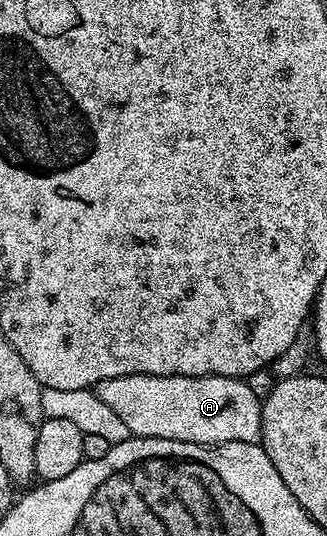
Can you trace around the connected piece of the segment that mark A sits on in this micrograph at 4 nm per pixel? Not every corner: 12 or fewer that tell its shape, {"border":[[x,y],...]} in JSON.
{"border":[[225,375],[94,390],[129,436],[259,443],[262,399]]}

